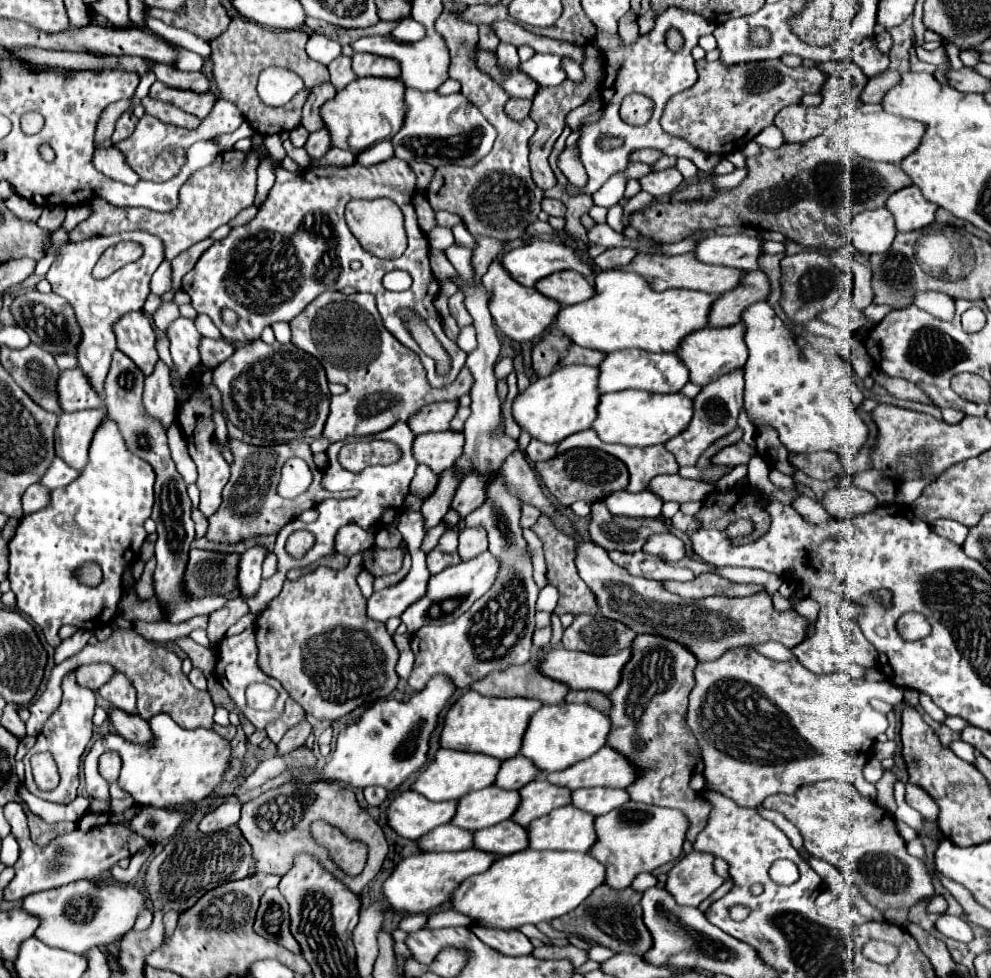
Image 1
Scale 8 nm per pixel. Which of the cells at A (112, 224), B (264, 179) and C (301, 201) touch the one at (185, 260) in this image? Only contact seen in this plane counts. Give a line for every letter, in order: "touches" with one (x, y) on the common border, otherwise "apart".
A: touches (189, 247)
B: apart
C: touches (194, 264)

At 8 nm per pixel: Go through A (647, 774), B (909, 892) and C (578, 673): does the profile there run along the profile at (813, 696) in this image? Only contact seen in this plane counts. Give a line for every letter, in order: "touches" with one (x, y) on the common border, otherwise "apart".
A: touches (686, 711)
B: touches (821, 781)
C: apart

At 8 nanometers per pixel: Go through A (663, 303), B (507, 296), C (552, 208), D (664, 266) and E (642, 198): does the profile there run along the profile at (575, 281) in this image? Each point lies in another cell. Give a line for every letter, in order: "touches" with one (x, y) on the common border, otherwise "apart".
A: touches (587, 299)
B: touches (549, 297)
C: apart
D: apart
E: apart

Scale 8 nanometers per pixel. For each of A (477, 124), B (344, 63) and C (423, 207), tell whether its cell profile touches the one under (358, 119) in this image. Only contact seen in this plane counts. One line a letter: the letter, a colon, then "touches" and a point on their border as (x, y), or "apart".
A: touches (404, 116)
B: touches (347, 85)
C: apart

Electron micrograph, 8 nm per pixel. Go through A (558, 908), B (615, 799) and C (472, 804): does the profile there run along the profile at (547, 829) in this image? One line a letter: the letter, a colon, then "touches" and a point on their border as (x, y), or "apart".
A: touches (558, 850)
B: touches (584, 810)
C: apart

